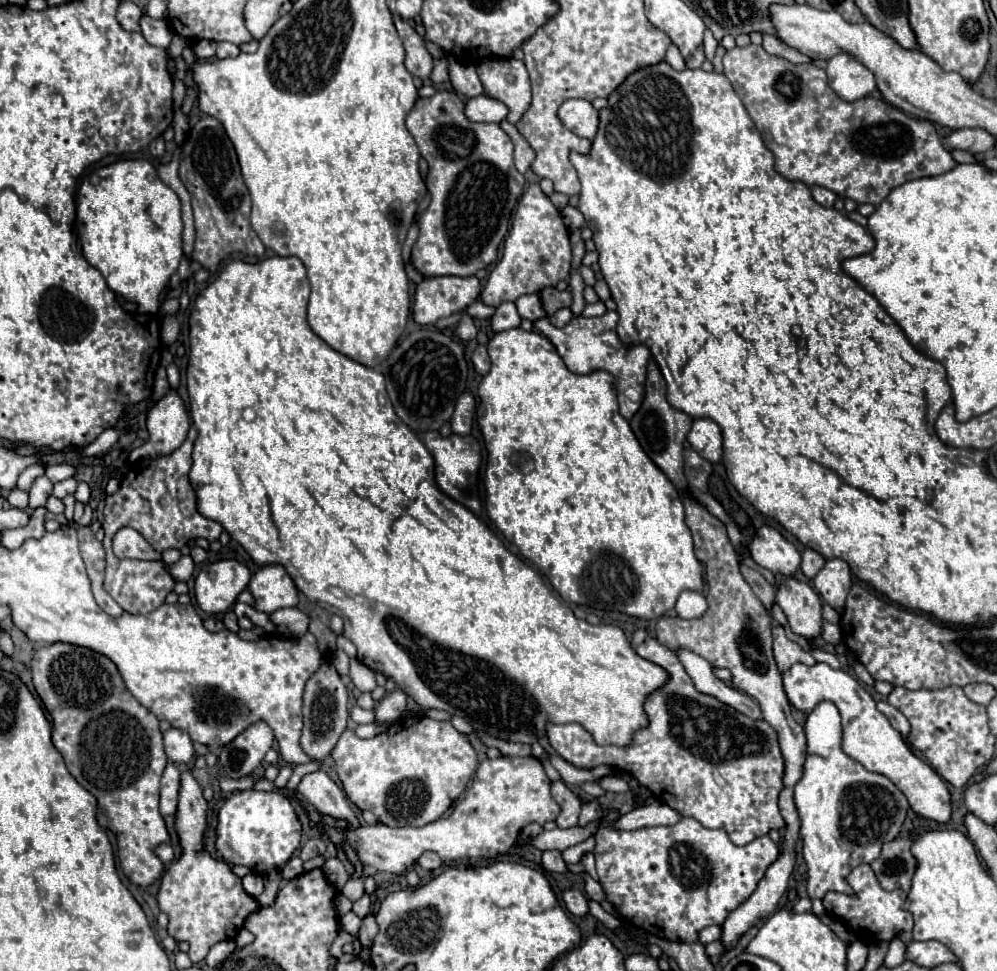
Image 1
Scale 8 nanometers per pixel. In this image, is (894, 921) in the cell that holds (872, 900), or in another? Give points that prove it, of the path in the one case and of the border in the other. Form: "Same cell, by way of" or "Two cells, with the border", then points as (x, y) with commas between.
Same cell, by way of (883, 910)

